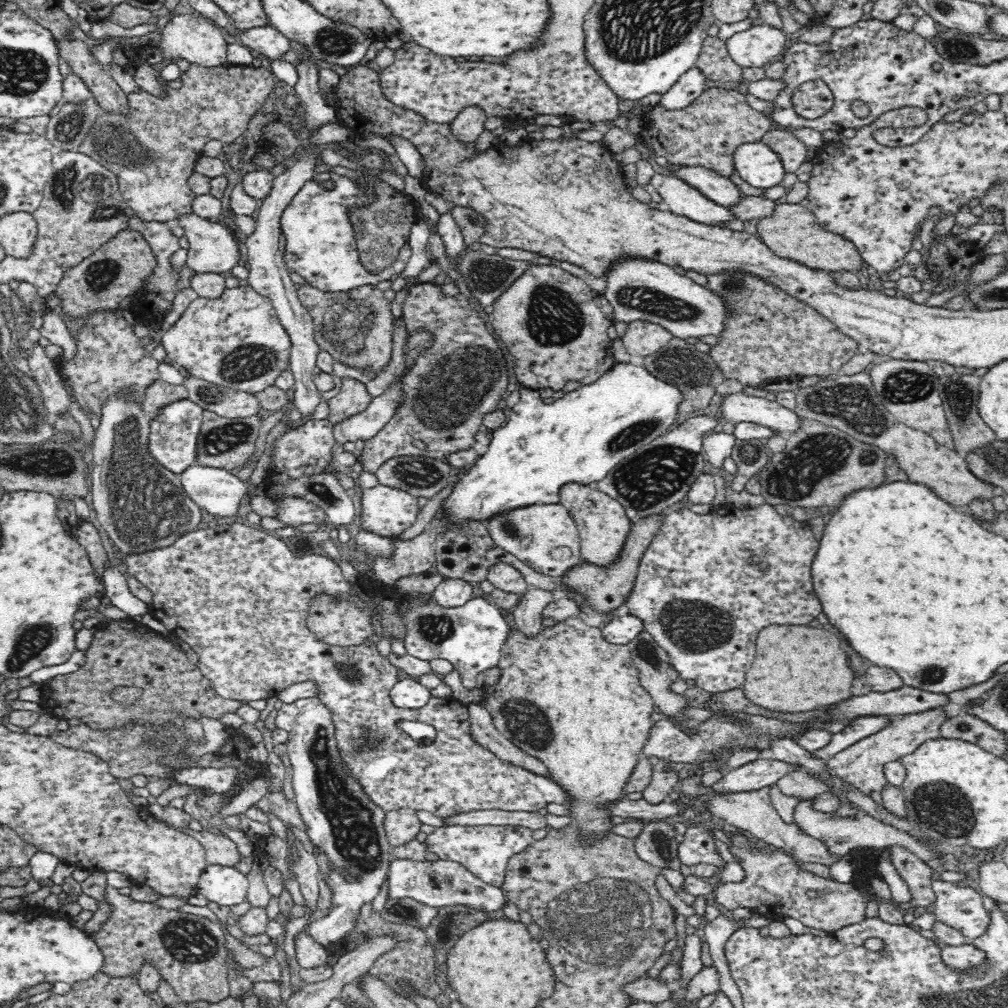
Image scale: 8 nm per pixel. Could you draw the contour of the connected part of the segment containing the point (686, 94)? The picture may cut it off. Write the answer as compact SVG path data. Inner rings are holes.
M697 65L692 66L662 95L659 104L668 110L680 110L692 104L706 90L707 80Z

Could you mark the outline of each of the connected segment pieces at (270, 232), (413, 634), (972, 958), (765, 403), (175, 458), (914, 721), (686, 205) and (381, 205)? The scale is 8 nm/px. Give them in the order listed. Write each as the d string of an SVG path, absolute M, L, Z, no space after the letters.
M308 144L302 146L297 154L289 162L290 165L275 171L272 188L268 197L262 201L259 207L260 212L256 216L256 230L250 234L246 240L246 252L248 252L248 262L250 263L250 285L258 294L270 299L277 314L277 319L282 323L284 331L291 341L291 348L288 353L289 368L293 372L295 382L293 386L293 404L302 416L308 416L316 410L316 406L322 402L321 392L316 388L313 381L316 366L316 356L321 349L315 340L315 329L312 317L308 309L301 303L297 295L297 285L292 282L289 270L285 266L280 255L281 217L288 203L296 196L296 193L306 182L314 178L314 170L321 161L321 146L318 144Z
M472 597L462 606L450 608L444 608L434 600L427 605L412 601L407 606L409 611L403 614L407 627L403 644L407 654L420 660L449 660L453 668L460 671L465 689L474 692L478 688L477 679L480 674L498 666L500 650L508 636L508 624L502 610L489 603L485 597Z
M972 941L960 944L960 946L944 945L941 948L942 961L958 973L970 973L976 967L986 962L986 953L982 952Z
M742 391L729 394L721 406L723 417L735 423L754 423L768 429L774 434L787 437L795 433L803 424L801 417L790 408L777 401L746 396Z
M190 399L171 402L159 410L158 416L151 422L151 431L149 432L149 451L160 465L168 470L180 475L183 470L194 463L196 460L196 442L203 422L203 408L198 406Z
M943 708L928 710L928 712L922 712L922 714L897 716L888 728L875 732L832 756L825 762L824 772L812 774L812 777L816 781L826 783L829 788L828 792L831 794L835 794L836 791L843 792L841 788L831 786L832 779L840 779L842 785L854 787L864 795L871 795L872 792L881 794L881 790L884 790L884 787L888 784L883 766L911 754L920 744L940 736L940 727L945 723L945 718L946 712Z
M655 173L650 178L649 184L664 199L663 207L674 215L687 217L706 225L735 219L730 210L705 198L700 191L682 179Z
M378 177L374 183L368 184L375 190L376 202L368 208L358 208L350 214L350 222L355 231L357 242L357 256L362 267L372 275L379 275L382 270L390 267L399 251L408 243L410 228L419 220L417 208L411 197L394 189Z

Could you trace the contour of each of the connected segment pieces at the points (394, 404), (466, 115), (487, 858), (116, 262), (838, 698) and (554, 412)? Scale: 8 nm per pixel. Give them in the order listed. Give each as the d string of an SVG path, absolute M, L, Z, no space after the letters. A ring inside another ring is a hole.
M394 383L381 396L372 399L366 410L352 414L332 426L336 444L374 437L385 424L388 424L388 420L394 416L394 410L402 404L402 400L404 400L404 393Z
M468 104L452 120L450 124L452 132L462 142L475 142L484 132L484 123L488 117L489 115L481 106Z
M459 826L436 828L427 836L425 845L442 860L450 860L465 866L472 874L492 886L500 888L504 882L506 866L514 854L526 850L534 842L532 830L524 826Z
M127 229L85 258L83 264L67 269L53 294L60 299L63 311L74 318L84 318L94 310L116 310L128 294L133 294L152 275L156 264L142 234Z
M767 626L759 632L756 658L741 689L747 700L779 713L802 713L829 708L853 697L855 671L840 648L836 634L810 626Z
M629 362L614 364L596 382L580 385L551 404L545 404L536 389L518 386L517 392L520 399L511 408L507 421L500 428L491 430L487 452L465 475L460 476L454 492L443 503L454 524L470 518L482 521L494 514L530 504L558 504L560 489L566 482L598 483L620 460L667 433L678 418L683 399L679 388L656 378L646 367Z

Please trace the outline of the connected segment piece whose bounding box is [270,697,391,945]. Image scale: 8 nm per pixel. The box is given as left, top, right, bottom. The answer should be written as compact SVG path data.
M302 698L296 700L296 702L291 704L283 703L280 706L280 710L278 710L278 716L276 719L270 722L271 726L276 729L285 730L286 733L289 734L287 738L287 747L288 747L288 757L290 759L291 766L291 779L292 786L295 792L295 803L296 807L300 812L302 821L305 823L304 832L308 835L308 839L310 839L310 843L312 843L312 854L316 857L316 863L318 863L318 871L320 871L320 878L322 878L326 884L326 886L331 891L331 909L327 916L323 918L314 918L310 921L310 923L306 926L307 934L310 934L312 938L316 939L316 942L319 942L321 945L332 945L337 941L340 941L342 938L347 936L348 934L352 934L355 929L355 924L357 923L360 909L368 903L371 903L378 893L380 892L382 886L387 882L387 874L389 871L390 861L390 846L389 840L385 834L385 814L386 811L383 808L380 808L373 800L368 798L366 792L362 788L362 785L357 781L357 778L354 778L351 775L351 772L348 770L348 767L344 765L344 761L340 757L340 749L338 749L338 741L336 741L336 725L334 725L334 720L332 719L332 711L328 709L328 706L324 704L324 702L320 701L320 698Z

